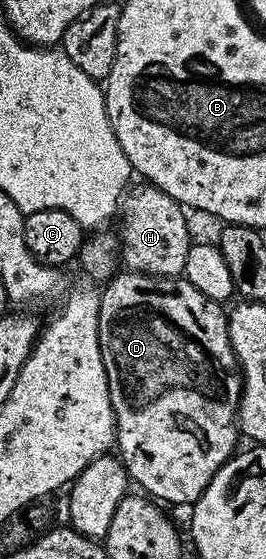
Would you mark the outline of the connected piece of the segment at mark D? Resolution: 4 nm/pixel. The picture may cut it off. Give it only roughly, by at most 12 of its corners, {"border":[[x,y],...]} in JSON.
{"border":[[118,272],[98,339],[117,457],[193,507],[236,453],[223,303]]}

